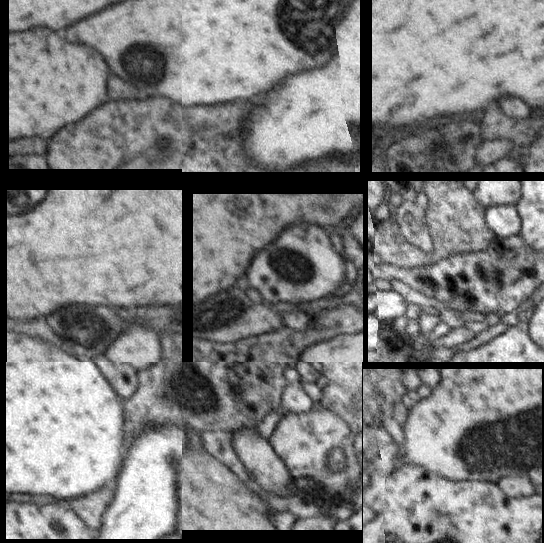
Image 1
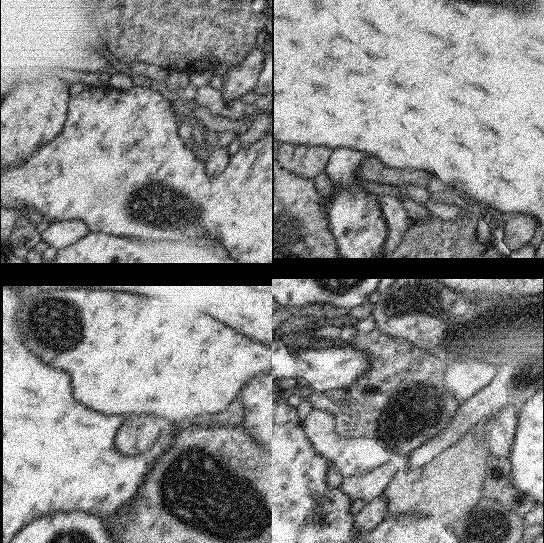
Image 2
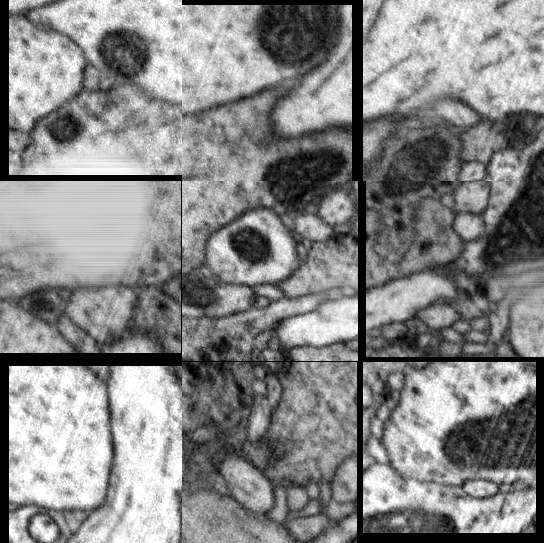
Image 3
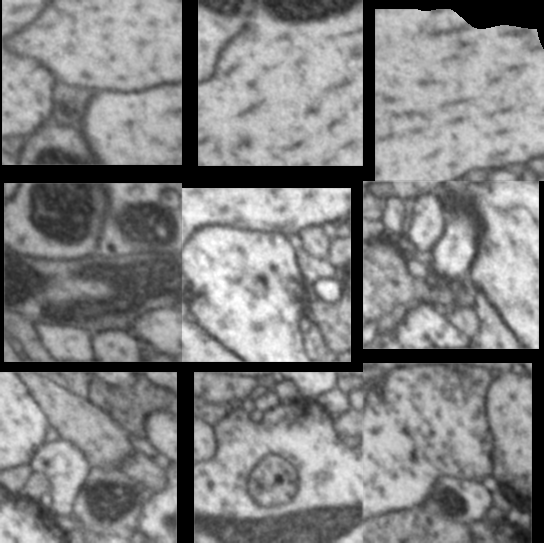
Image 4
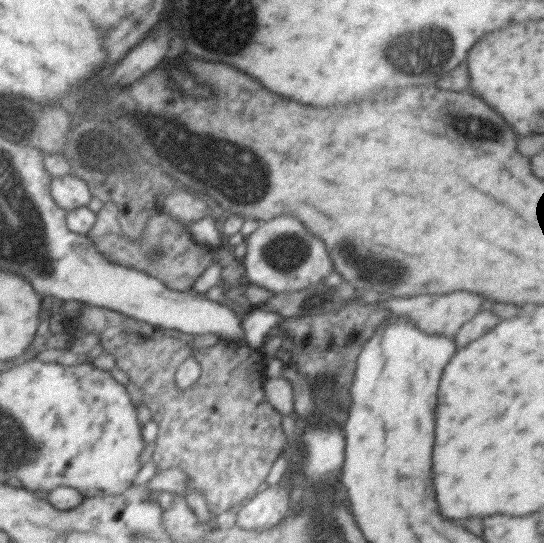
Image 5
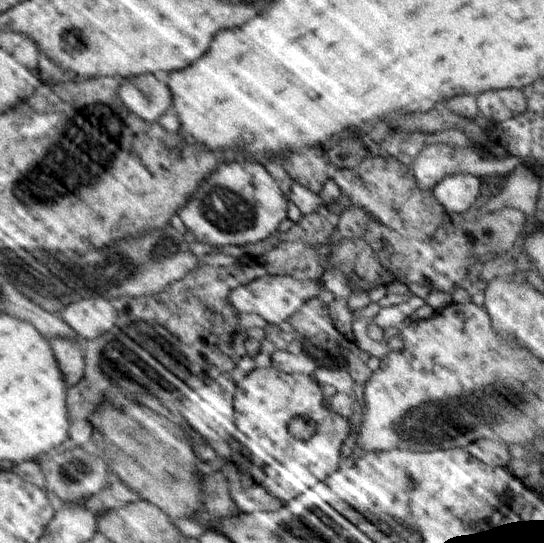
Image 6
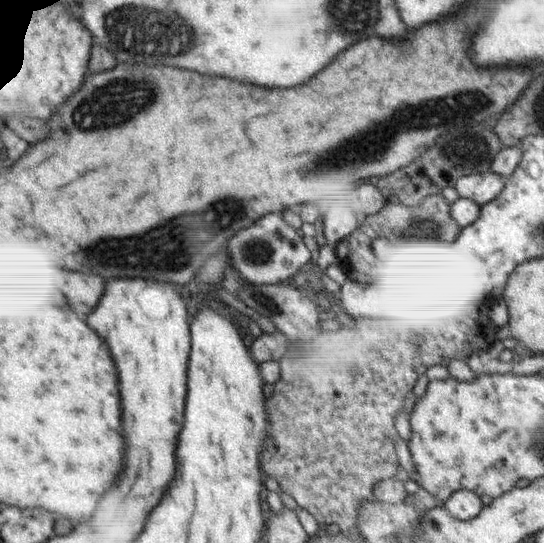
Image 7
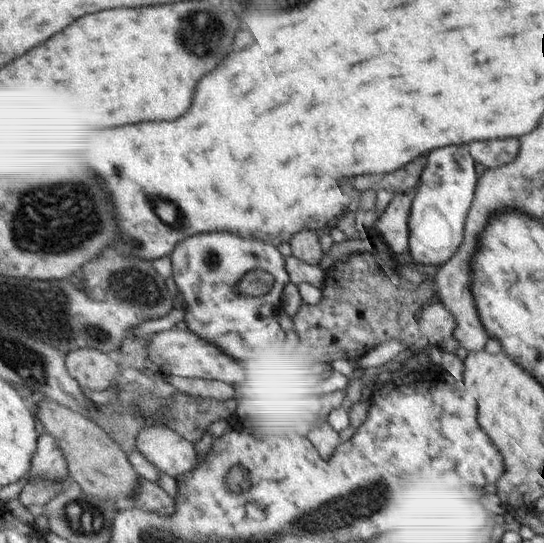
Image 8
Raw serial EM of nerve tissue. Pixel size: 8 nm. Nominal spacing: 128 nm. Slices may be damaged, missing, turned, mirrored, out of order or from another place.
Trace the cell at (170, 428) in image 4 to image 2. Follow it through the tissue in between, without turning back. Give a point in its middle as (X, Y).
(353, 456)

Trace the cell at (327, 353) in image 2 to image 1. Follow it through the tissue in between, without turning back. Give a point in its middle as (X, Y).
(337, 357)

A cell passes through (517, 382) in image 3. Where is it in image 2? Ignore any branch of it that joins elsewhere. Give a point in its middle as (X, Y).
(117, 166)

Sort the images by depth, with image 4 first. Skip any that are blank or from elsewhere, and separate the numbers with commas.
4, 8, 2, 6, 1, 3, 5, 7

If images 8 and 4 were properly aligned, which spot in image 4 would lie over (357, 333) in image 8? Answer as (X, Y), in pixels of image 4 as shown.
(375, 302)

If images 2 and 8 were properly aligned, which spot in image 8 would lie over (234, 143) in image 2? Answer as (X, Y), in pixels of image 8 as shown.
(312, 431)

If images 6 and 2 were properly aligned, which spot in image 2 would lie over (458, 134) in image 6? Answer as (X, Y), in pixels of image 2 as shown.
(356, 179)

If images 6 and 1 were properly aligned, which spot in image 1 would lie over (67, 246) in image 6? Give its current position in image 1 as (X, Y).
(119, 290)

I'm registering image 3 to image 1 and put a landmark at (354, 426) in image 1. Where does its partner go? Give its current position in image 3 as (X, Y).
(323, 430)

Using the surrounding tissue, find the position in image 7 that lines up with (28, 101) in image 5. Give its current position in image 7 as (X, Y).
(520, 104)

